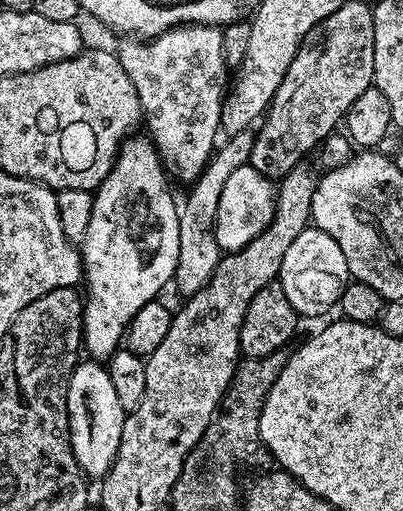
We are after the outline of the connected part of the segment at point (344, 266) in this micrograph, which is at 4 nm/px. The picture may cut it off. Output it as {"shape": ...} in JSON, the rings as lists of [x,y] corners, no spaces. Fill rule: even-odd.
{"shape":[[[309,225],[297,235],[292,245],[289,245],[288,252],[281,261],[277,281],[285,290],[285,297],[293,306],[295,313],[302,318],[313,319],[336,308],[351,278],[345,253],[337,241],[318,227]]]}

